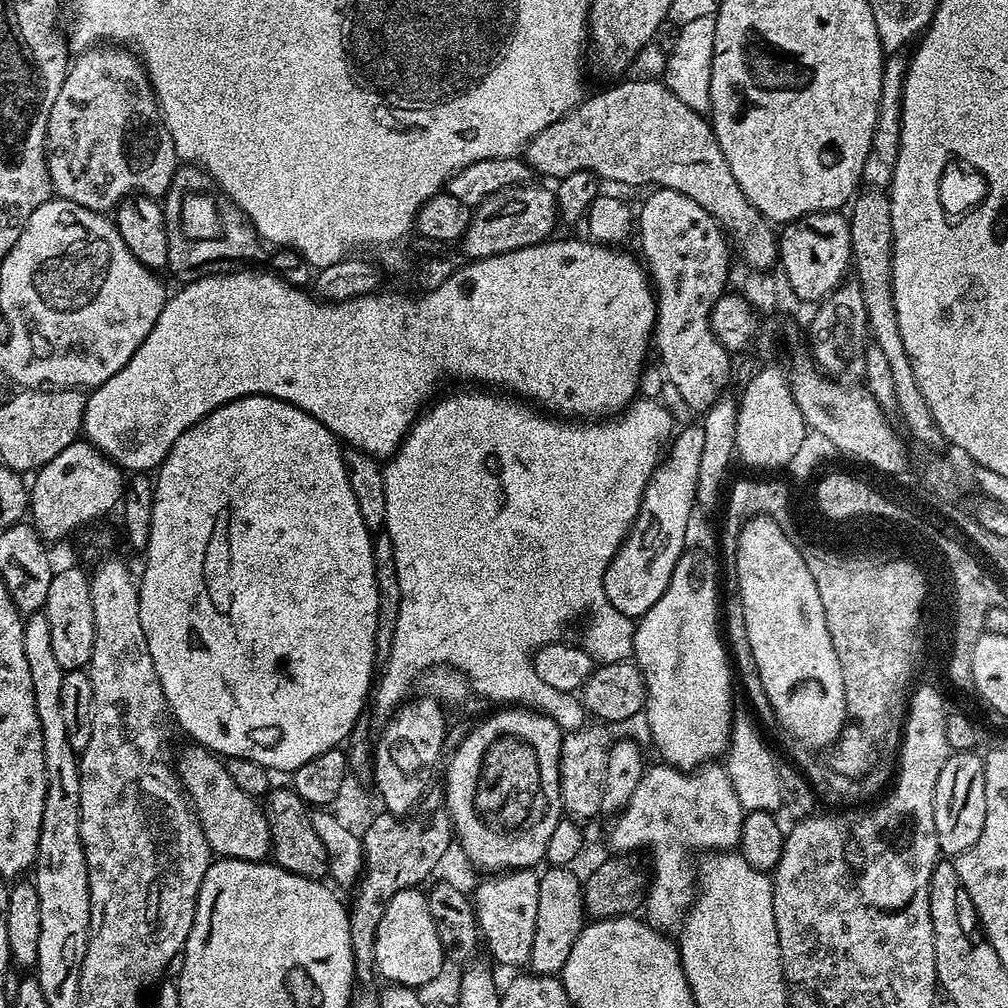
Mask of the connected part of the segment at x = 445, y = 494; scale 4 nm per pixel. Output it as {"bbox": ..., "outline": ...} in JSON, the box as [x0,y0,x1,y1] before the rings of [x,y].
{"bbox":[370,390,674,733],"outline":[[[484,390],[476,391],[480,392],[464,392],[461,396],[448,396],[445,400],[437,399],[413,424],[395,456],[391,457],[382,468],[386,490],[384,528],[394,542],[394,566],[398,570],[400,609],[398,622],[394,626],[392,645],[383,661],[382,671],[374,680],[374,691],[370,696],[372,720],[376,726],[387,724],[392,713],[411,693],[408,691],[411,690],[412,683],[416,679],[417,683],[425,674],[438,668],[455,668],[457,672],[463,674],[475,695],[477,692],[488,700],[519,702],[525,708],[551,716],[563,733],[576,732],[585,727],[588,720],[584,705],[573,692],[554,690],[553,687],[539,682],[528,684],[528,676],[530,680],[532,672],[530,653],[544,644],[557,643],[563,637],[560,635],[567,630],[568,623],[575,616],[588,615],[582,647],[584,651],[591,654],[593,661],[600,664],[618,664],[632,656],[630,641],[634,631],[633,617],[624,616],[618,610],[614,610],[614,606],[608,604],[608,600],[604,597],[604,575],[614,554],[620,549],[624,537],[628,535],[634,521],[641,515],[648,479],[661,459],[666,441],[674,432],[672,416],[662,405],[655,404],[652,400],[637,398],[628,405],[626,414],[617,414],[607,422],[569,422],[564,418],[541,414],[531,403],[521,402],[516,398],[505,398],[503,395],[487,396],[484,393],[487,391]]]}

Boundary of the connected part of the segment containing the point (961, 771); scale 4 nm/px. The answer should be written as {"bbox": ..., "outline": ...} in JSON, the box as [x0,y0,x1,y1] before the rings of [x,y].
{"bbox":[934,752,986,858],"outline":[[[952,752],[942,774],[938,774],[938,786],[934,798],[934,826],[938,834],[938,846],[945,857],[955,858],[970,850],[986,826],[986,774],[983,755],[971,752]]]}

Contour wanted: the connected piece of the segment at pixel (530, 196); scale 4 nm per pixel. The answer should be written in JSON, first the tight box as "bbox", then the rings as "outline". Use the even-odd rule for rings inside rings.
{"bbox":[458,183,558,259],"outline":[[[533,183],[512,185],[487,196],[473,209],[471,224],[461,236],[458,247],[467,259],[497,256],[510,250],[540,244],[549,239],[558,224],[555,191]]]}

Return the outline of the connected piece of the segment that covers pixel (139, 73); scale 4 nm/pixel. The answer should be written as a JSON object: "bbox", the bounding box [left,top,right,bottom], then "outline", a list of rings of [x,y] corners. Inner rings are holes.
{"bbox":[46,46,178,214],"outline":[[[93,46],[81,51],[77,56],[80,57],[77,60],[75,57],[71,61],[66,78],[62,82],[62,90],[58,90],[58,98],[54,98],[54,106],[50,110],[50,122],[46,134],[46,154],[53,193],[59,199],[78,202],[78,206],[86,206],[86,210],[105,214],[119,208],[120,203],[133,194],[163,198],[168,193],[168,187],[176,173],[178,157],[174,150],[174,142],[170,138],[170,130],[164,125],[164,118],[160,115],[160,104],[156,101],[152,84],[148,81],[148,73],[144,71],[144,61],[135,51],[124,46]]]}

